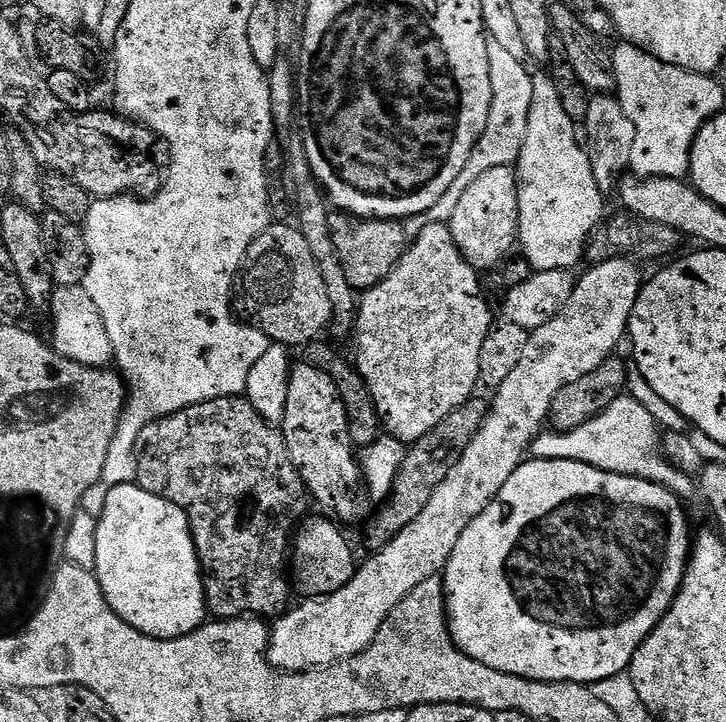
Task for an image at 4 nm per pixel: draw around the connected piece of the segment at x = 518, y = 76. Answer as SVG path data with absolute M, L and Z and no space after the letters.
M493 39L488 41L488 61L490 62L492 105L486 130L474 146L470 154L470 162L466 162L466 166L462 166L462 174L454 178L454 186L450 186L450 190L446 190L446 194L442 194L442 198L438 198L438 202L430 206L430 210L417 216L407 217L404 228L409 241L416 240L422 234L422 230L426 230L426 226L448 224L454 218L454 210L458 210L458 202L461 201L462 194L466 194L470 182L482 178L486 170L494 170L498 166L512 166L519 161L522 146L526 142L530 112L534 102L532 72L524 69L525 61L514 58L501 43Z

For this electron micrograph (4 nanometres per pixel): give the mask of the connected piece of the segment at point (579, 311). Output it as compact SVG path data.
M616 257L591 265L587 269L589 272L577 279L576 289L572 291L570 302L566 302L564 309L553 320L546 322L546 326L531 329L526 350L522 350L522 362L518 362L510 378L506 378L506 382L495 389L493 396L496 397L491 397L488 417L482 430L474 434L474 442L470 442L466 454L462 454L438 490L434 490L430 502L426 502L426 510L422 510L422 514L418 514L418 518L414 518L414 522L410 522L410 526L406 526L406 530L402 530L385 548L373 551L372 557L357 567L354 578L350 578L342 590L329 596L305 599L305 604L285 611L271 625L266 655L273 668L281 672L310 672L338 664L341 660L351 660L372 645L382 622L386 622L394 606L410 595L414 586L422 586L426 578L443 573L466 526L470 526L470 522L474 522L474 518L478 518L478 514L490 506L502 486L510 482L510 474L514 474L514 470L518 470L518 466L524 463L532 441L549 419L554 398L558 398L563 388L578 382L578 378L598 370L598 366L605 364L615 353L612 351L619 346L620 339L625 339L634 302L646 283L646 276L640 273L639 267L641 265L631 257Z

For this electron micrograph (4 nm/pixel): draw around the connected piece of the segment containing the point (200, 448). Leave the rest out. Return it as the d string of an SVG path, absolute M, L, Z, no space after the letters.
M243 395L214 398L212 401L204 401L201 404L191 405L189 408L180 409L146 426L137 438L135 460L137 462L135 483L145 488L146 491L153 492L155 496L174 502L188 515L196 550L200 555L203 571L208 575L206 593L209 613L222 620L279 617L289 607L288 599L291 598L292 592L294 593L293 585L290 583L290 549L294 543L294 533L301 521L305 519L304 511L307 510L308 504L310 505L310 493L304 487L300 471L294 466L288 443L284 441L283 431L277 425L269 424L264 420L262 414Z

